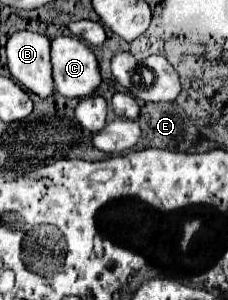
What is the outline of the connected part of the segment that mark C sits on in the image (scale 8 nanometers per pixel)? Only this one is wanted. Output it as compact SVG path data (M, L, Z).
M55 38L51 42L51 62L55 90L67 98L91 96L101 84L97 58L79 38Z

